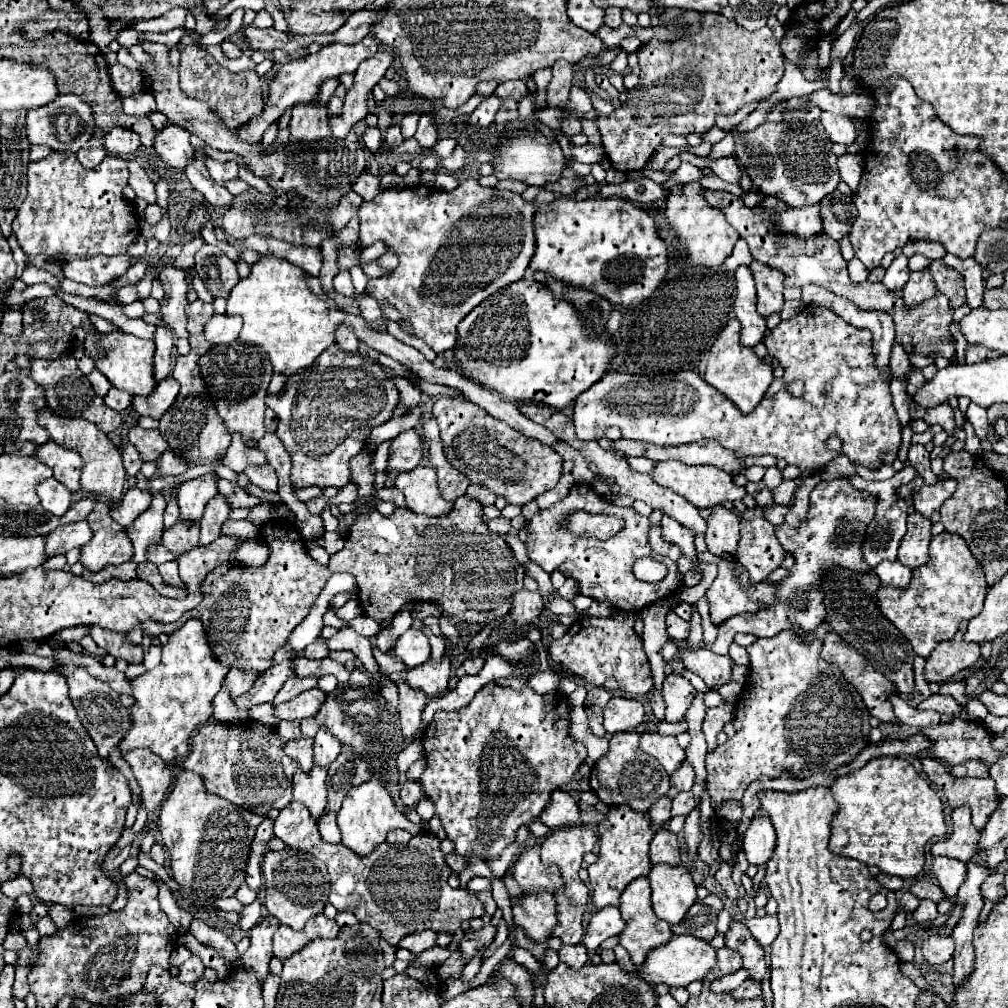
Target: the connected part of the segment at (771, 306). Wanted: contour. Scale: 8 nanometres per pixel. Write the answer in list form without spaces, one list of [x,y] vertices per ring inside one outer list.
[[[757,260],[749,264],[749,270],[755,278],[757,286],[757,312],[761,316],[769,316],[773,312],[781,312],[785,298],[783,298],[783,280],[785,274],[777,268],[769,268]]]

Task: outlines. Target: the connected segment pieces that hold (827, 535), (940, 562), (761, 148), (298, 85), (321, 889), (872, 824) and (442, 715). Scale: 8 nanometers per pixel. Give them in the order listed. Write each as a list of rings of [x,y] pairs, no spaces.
[[[839,478],[833,482],[821,480],[811,490],[811,508],[807,514],[807,522],[799,528],[791,528],[787,524],[781,524],[775,528],[775,534],[783,544],[783,548],[795,556],[795,564],[789,570],[789,576],[781,580],[781,600],[758,612],[745,612],[727,618],[719,628],[717,642],[707,648],[711,648],[717,654],[727,654],[729,650],[727,646],[733,642],[735,634],[739,632],[771,638],[781,630],[793,630],[795,626],[801,626],[805,630],[817,628],[825,620],[821,594],[815,586],[821,578],[821,572],[827,570],[831,564],[841,564],[857,572],[871,570],[861,558],[861,540],[865,536],[867,524],[875,516],[875,500],[867,496],[869,492],[861,492],[853,488],[851,482],[845,478]]]
[[[943,532],[929,544],[929,562],[913,570],[911,584],[901,592],[897,588],[883,588],[879,592],[879,608],[911,642],[915,654],[927,658],[933,648],[955,636],[961,620],[971,620],[983,608],[987,582],[981,564],[971,556],[969,546],[961,536]]]
[[[781,102],[771,110],[763,126],[739,136],[735,140],[735,156],[747,168],[753,184],[765,196],[779,196],[779,200],[789,206],[819,204],[819,200],[833,192],[841,182],[835,164],[837,154],[831,150],[831,140],[825,136],[825,132],[819,132],[815,124],[807,124],[799,130],[789,130],[787,124],[781,124],[783,112],[785,104]]]
[[[365,36],[359,44],[329,44],[329,46],[323,46],[317,54],[309,54],[307,58],[299,58],[299,60],[291,60],[287,64],[283,64],[283,68],[273,76],[273,80],[269,82],[269,92],[267,92],[267,104],[263,108],[263,112],[255,118],[251,118],[247,124],[239,126],[235,130],[235,134],[245,140],[245,142],[253,142],[253,144],[259,144],[261,142],[261,136],[263,132],[283,114],[287,112],[289,108],[293,108],[295,104],[309,104],[315,94],[319,92],[319,86],[325,82],[325,80],[331,80],[331,78],[339,78],[341,74],[345,72],[355,72],[357,66],[371,58],[375,52],[379,50],[379,44],[373,40],[373,36]]]
[[[285,848],[279,852],[267,852],[263,860],[265,878],[265,908],[267,912],[293,930],[303,930],[307,920],[321,914],[329,898],[329,874],[327,868],[307,852],[295,852]]]
[[[899,756],[869,760],[863,768],[837,778],[831,786],[831,794],[837,802],[837,812],[833,814],[833,822],[831,822],[831,840],[829,840],[831,852],[855,858],[867,866],[877,866],[881,868],[881,872],[899,878],[917,876],[923,870],[925,844],[931,842],[933,838],[935,840],[943,838],[947,832],[941,798],[927,784],[927,780],[921,778],[905,758]]]
[[[519,676],[485,684],[475,698],[457,712],[435,712],[433,722],[429,722],[423,736],[427,768],[421,774],[421,786],[427,798],[435,804],[435,814],[441,818],[447,838],[455,844],[453,854],[463,856],[467,866],[471,864],[471,856],[481,860],[501,856],[503,850],[515,842],[519,826],[529,826],[539,820],[551,800],[553,790],[573,780],[577,768],[585,762],[587,750],[583,744],[573,742],[567,730],[567,696],[561,692],[561,702],[559,692],[543,698]]]

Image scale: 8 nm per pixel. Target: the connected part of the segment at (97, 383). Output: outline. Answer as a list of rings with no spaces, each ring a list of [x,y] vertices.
[[[93,370],[87,378],[89,378],[89,382],[91,382],[91,386],[93,386],[93,390],[95,390],[97,396],[105,396],[107,390],[111,388],[111,382],[99,370]]]

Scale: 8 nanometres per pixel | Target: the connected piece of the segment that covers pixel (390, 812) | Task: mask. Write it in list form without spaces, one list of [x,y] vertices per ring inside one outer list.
[[[369,780],[357,788],[351,788],[343,800],[343,806],[337,814],[337,824],[343,834],[343,846],[353,848],[359,856],[369,856],[373,848],[387,840],[387,832],[393,828],[405,828],[405,814],[397,810],[389,792],[381,786],[379,780]]]

